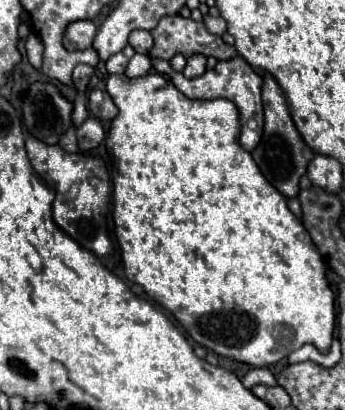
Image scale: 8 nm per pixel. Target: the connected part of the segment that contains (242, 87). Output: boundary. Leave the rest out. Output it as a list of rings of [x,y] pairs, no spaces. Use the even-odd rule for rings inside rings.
[[[153,58],[153,68],[159,72],[159,74],[167,74],[171,78],[171,82],[175,84],[175,88],[179,92],[183,92],[187,98],[195,100],[213,100],[213,98],[227,98],[231,100],[237,108],[239,108],[239,116],[241,116],[241,146],[245,150],[253,150],[261,138],[261,118],[263,118],[263,102],[261,102],[261,76],[241,58],[233,58],[233,60],[221,60],[217,62],[217,66],[213,70],[207,70],[203,76],[199,78],[185,78],[181,72],[175,72],[167,60],[159,60],[159,58]],[[249,118],[255,118],[255,122],[259,124],[257,130],[249,130],[247,128],[247,120]]]

